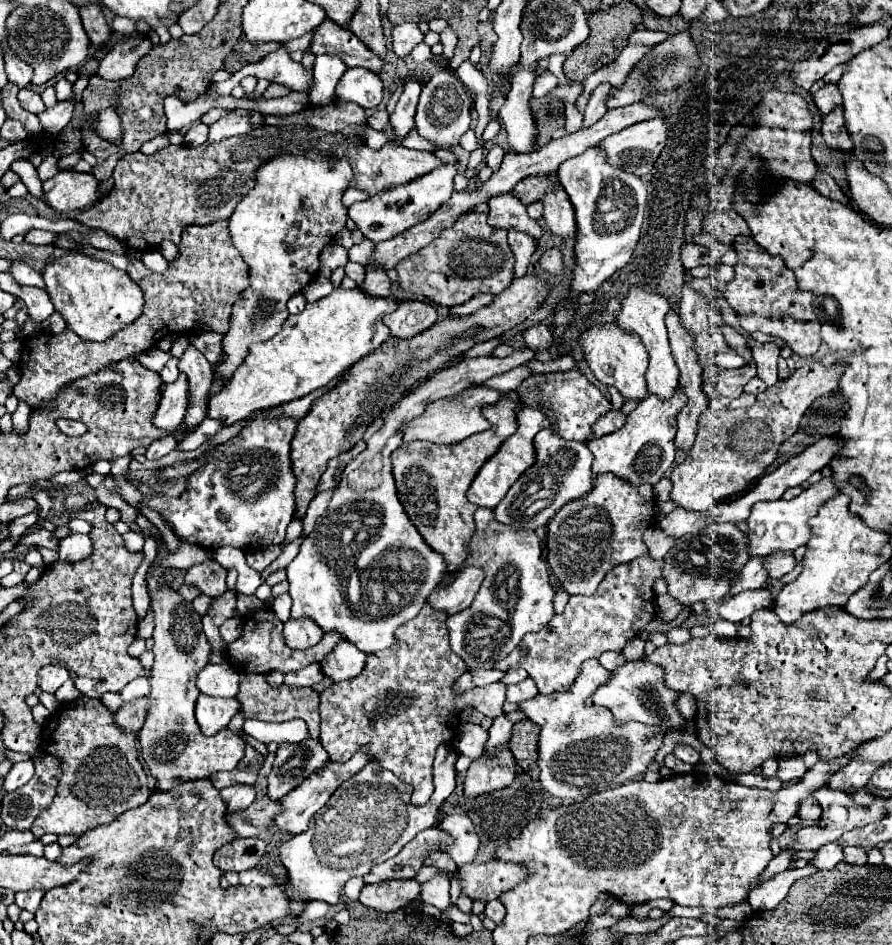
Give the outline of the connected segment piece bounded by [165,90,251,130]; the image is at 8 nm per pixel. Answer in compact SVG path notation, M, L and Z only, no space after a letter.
M209 90L199 94L195 102L183 102L177 96L165 98L165 114L167 114L167 130L181 130L189 126L191 122L199 120L207 110L211 108L223 108L223 110L249 110L249 100L247 98L233 98L225 94L215 94Z

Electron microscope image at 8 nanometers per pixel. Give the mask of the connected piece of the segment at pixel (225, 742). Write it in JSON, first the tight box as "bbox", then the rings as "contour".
{"bbox":[137,566,245,790],"contour":[[[151,566],[145,576],[151,610],[155,614],[155,664],[149,676],[149,698],[153,698],[153,710],[149,710],[149,718],[137,734],[141,754],[159,790],[171,790],[177,782],[209,778],[215,772],[233,770],[237,768],[245,750],[245,740],[241,736],[235,736],[229,730],[221,730],[215,736],[203,736],[197,726],[193,710],[199,690],[195,686],[195,678],[199,670],[207,666],[211,646],[203,634],[201,616],[195,612],[193,604],[187,602],[175,588],[163,584],[167,572],[169,568]]]}

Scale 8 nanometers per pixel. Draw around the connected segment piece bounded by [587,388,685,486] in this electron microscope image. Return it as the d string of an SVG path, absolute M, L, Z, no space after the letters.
M677 388L677 396L673 396L669 402L661 402L659 398L649 396L627 416L625 426L621 430L587 442L589 450L595 456L593 474L599 476L599 474L611 472L613 476L633 486L641 486L641 484L655 486L673 464L673 456L675 456L673 440L677 430L677 414L683 404L685 404L685 394L681 394L679 388Z

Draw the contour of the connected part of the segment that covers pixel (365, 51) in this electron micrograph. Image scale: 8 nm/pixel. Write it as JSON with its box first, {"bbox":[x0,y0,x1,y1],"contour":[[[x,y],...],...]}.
{"bbox":[309,20,383,74],"contour":[[[325,20],[315,32],[309,48],[313,54],[337,54],[347,68],[365,68],[375,74],[381,72],[383,60],[369,50],[351,30]]]}

